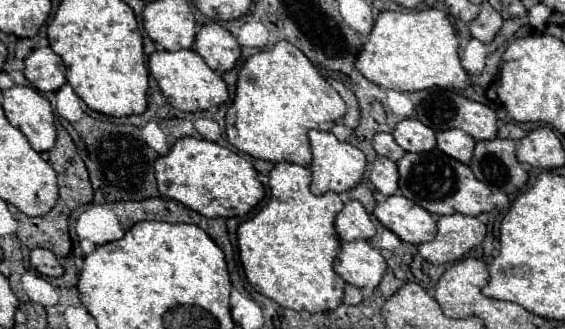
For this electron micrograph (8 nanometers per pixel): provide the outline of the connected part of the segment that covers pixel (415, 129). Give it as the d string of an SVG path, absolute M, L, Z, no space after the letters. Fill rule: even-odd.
M403 119L393 129L395 143L405 151L423 153L435 147L435 131L417 119Z

